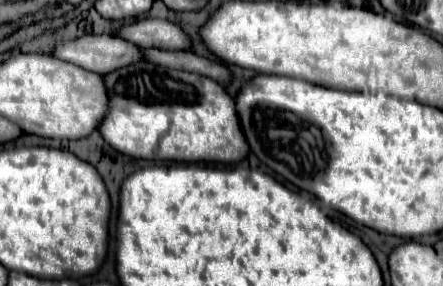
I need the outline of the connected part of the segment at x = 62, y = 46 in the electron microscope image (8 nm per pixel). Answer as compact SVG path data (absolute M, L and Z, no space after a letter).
M83 35L77 39L59 41L51 49L51 55L95 73L113 71L125 63L141 59L137 45L125 43L123 39L111 35Z

